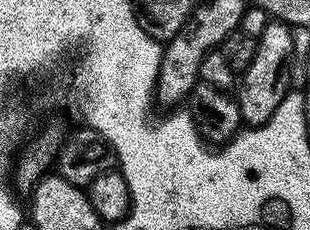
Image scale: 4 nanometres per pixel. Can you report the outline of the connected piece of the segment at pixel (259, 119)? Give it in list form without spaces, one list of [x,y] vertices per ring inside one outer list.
[[[280,21],[266,22],[263,33],[256,36],[257,48],[255,57],[251,57],[251,65],[240,72],[239,82],[235,87],[235,98],[239,105],[242,124],[250,128],[263,125],[279,109],[279,101],[291,89],[289,70],[293,67],[293,33],[294,28]]]

